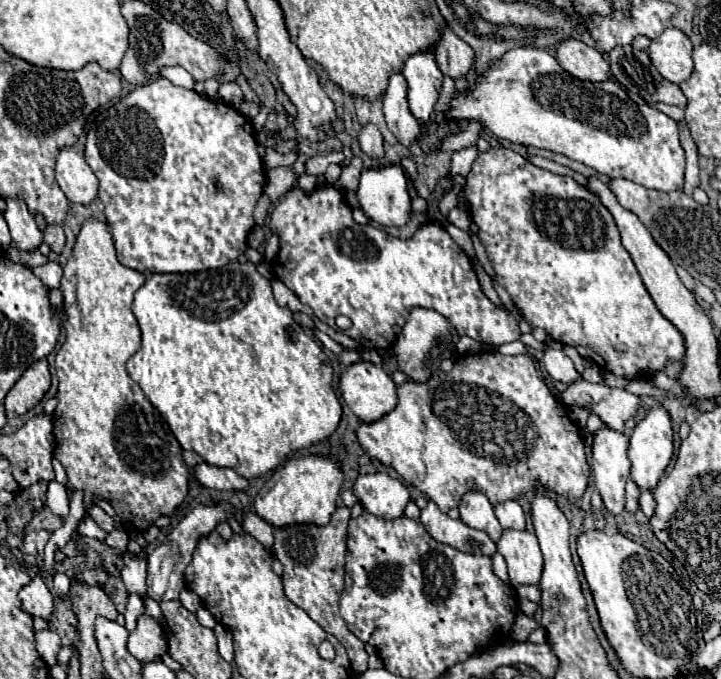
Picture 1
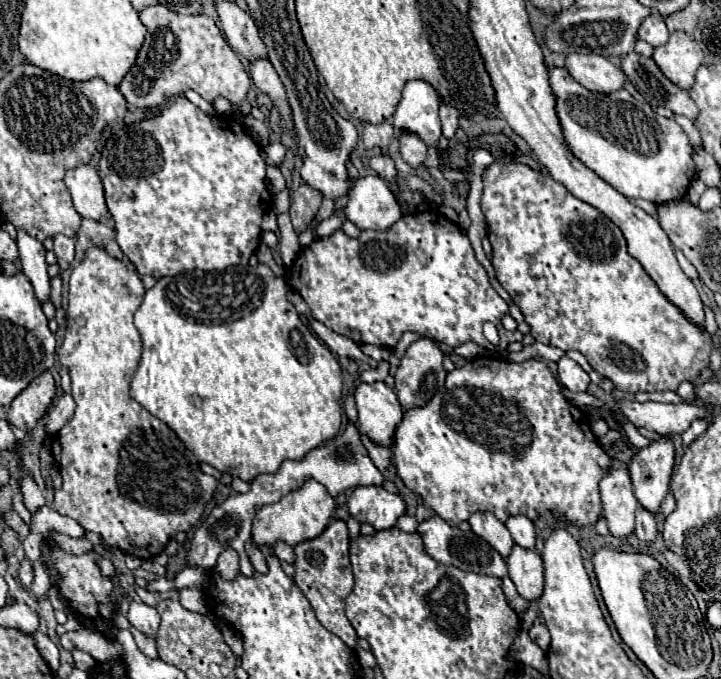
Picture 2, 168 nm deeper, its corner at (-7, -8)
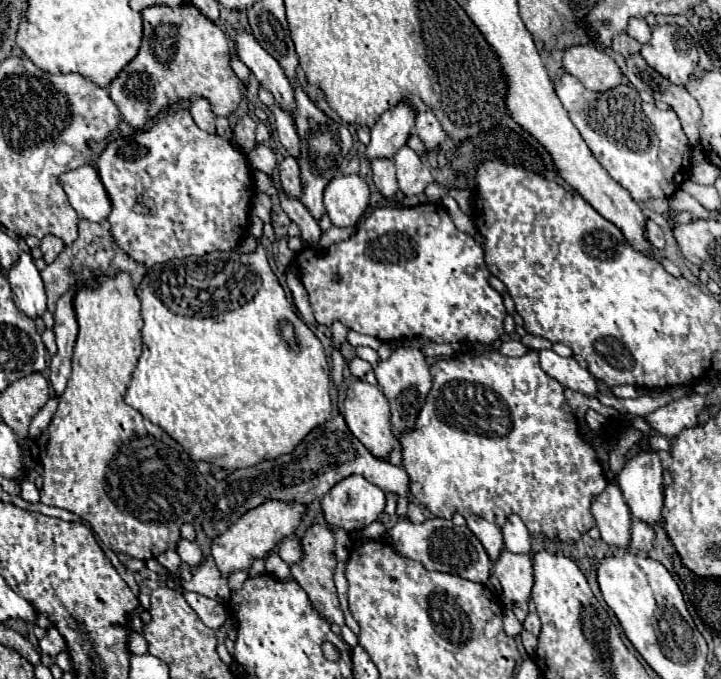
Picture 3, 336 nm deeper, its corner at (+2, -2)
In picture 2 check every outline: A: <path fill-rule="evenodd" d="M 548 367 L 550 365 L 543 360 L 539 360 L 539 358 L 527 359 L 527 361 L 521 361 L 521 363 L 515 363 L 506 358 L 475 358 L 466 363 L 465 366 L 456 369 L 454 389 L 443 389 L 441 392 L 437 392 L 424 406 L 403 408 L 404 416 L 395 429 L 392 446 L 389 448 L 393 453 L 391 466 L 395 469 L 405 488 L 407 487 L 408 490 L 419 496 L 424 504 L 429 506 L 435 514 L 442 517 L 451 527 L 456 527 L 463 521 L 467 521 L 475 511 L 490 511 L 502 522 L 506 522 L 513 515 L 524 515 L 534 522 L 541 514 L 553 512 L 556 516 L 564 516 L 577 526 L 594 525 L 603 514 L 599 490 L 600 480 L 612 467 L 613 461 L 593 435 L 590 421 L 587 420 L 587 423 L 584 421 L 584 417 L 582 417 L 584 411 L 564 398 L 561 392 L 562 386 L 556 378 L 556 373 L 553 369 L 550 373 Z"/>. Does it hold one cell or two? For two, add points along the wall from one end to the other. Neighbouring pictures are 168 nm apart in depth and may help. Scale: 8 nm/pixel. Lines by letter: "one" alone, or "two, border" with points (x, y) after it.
A: one

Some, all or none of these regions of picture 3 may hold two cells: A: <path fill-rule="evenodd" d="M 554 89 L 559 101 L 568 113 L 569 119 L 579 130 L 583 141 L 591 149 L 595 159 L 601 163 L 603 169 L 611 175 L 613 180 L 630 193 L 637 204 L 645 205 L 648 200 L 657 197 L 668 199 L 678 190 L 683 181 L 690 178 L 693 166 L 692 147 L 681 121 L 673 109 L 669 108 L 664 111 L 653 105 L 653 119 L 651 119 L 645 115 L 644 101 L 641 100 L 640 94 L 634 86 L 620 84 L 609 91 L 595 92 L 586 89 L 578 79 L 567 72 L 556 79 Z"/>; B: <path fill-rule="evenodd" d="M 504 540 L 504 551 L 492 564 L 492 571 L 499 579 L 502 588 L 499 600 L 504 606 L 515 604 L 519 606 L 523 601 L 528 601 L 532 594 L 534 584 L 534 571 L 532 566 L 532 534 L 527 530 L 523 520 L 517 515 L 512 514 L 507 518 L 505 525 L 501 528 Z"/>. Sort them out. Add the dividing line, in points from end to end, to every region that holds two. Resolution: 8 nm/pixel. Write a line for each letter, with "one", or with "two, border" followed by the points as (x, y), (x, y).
A: one
B: two, border (504, 548), (515, 553), (530, 554)

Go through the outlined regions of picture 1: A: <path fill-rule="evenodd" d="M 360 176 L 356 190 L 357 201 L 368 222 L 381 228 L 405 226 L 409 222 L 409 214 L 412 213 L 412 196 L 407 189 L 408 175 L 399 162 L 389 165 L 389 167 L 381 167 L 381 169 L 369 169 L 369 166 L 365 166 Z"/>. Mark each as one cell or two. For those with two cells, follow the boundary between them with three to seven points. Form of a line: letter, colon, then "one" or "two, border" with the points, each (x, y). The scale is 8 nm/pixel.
A: one

